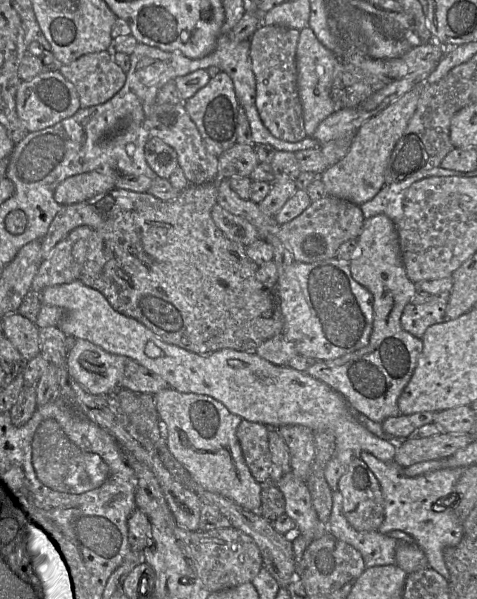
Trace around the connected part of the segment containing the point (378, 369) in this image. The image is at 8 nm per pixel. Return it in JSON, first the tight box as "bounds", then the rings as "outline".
{"bounds":[306,214,422,423],"outline":[[[378,214],[364,219],[357,242],[358,252],[349,261],[349,266],[353,279],[365,287],[373,296],[374,317],[369,342],[365,347],[337,359],[316,361],[307,369],[306,373],[337,391],[352,410],[364,414],[372,421],[382,423],[389,417],[401,415],[397,401],[410,381],[418,357],[422,352],[422,339],[418,339],[405,331],[400,324],[405,305],[410,303],[418,289],[417,285],[407,277],[400,252],[397,226],[389,217],[384,214]]]}

